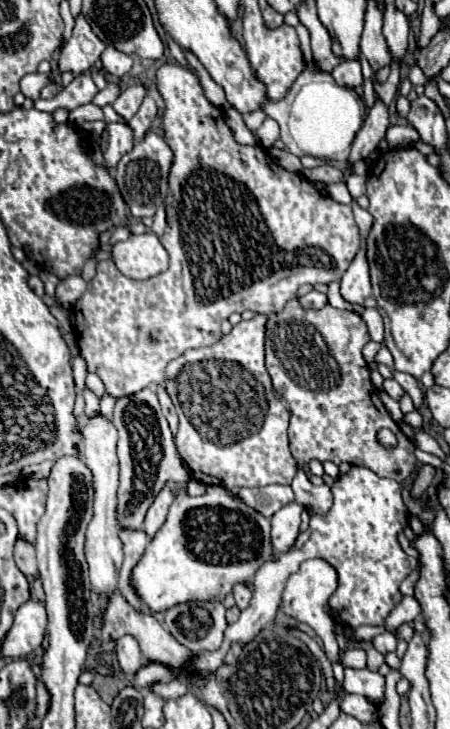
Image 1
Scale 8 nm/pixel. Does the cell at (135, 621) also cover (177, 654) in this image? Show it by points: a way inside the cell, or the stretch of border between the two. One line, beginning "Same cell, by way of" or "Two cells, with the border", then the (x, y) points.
Same cell, by way of (155, 640)

